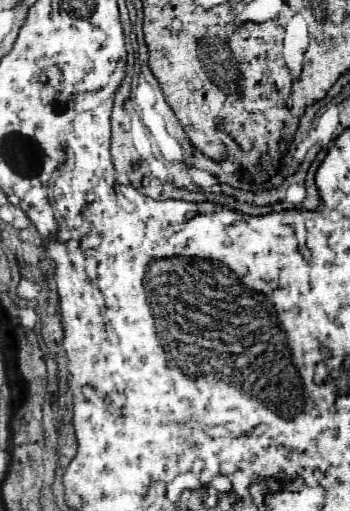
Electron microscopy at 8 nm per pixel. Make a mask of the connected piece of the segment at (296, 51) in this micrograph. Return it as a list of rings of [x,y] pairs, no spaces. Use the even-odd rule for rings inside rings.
[[[298,19],[290,22],[279,21],[284,26],[283,58],[290,70],[292,78],[297,79],[302,69],[304,54],[309,44],[308,28]]]

